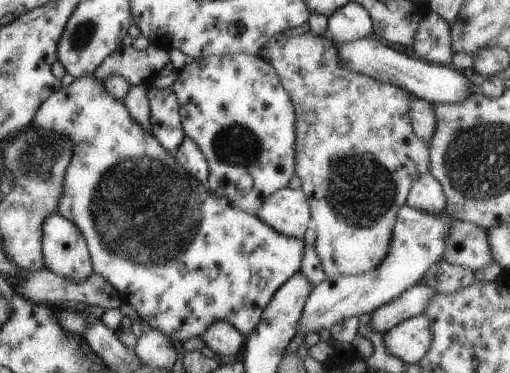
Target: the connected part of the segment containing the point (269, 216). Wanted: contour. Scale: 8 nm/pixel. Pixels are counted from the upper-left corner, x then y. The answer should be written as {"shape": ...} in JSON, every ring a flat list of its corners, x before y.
{"shape":[[286,187,274,191,256,209,254,217,272,227,276,233,296,239,302,239,304,231,311,225,308,201,300,188]]}

